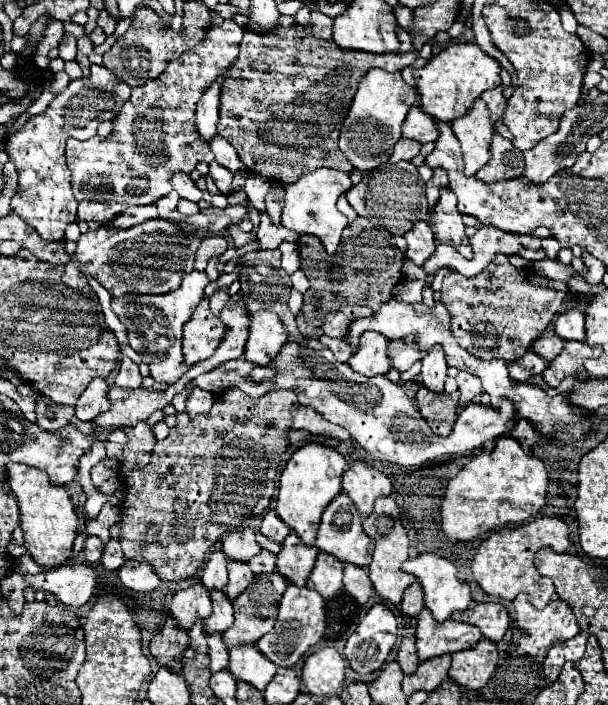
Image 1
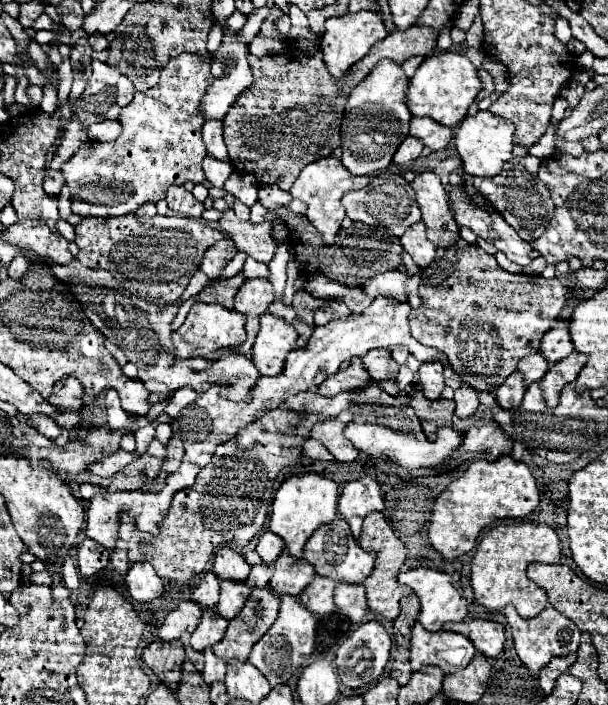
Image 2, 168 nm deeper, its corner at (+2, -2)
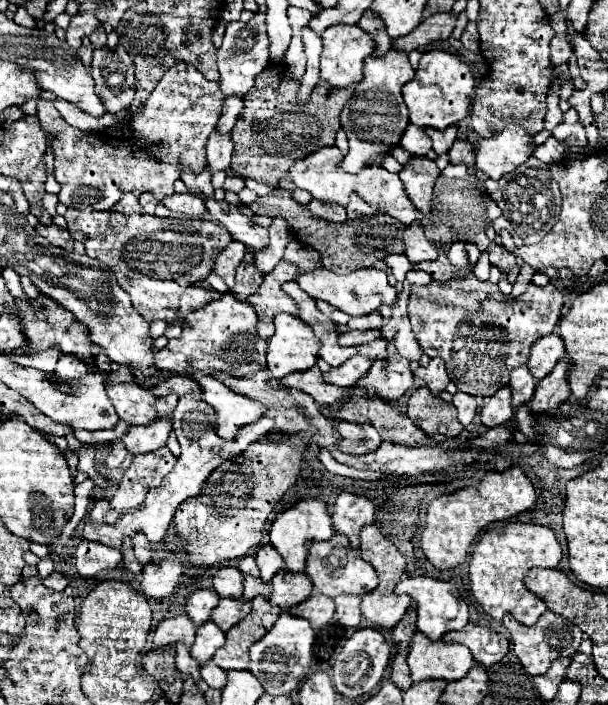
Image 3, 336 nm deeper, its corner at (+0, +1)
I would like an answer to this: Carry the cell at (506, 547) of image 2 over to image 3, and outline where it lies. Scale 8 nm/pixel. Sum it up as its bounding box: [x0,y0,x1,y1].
[469,522,561,626]

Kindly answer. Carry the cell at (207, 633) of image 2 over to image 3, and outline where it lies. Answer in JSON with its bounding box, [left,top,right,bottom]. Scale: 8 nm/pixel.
[191,620,225,664]

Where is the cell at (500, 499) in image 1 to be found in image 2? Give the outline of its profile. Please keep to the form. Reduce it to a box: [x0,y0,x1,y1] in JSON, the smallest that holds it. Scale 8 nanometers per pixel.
[429,455,539,559]

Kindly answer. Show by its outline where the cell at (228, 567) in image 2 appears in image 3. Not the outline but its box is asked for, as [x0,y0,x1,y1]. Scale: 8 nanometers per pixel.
[213,566,243,598]

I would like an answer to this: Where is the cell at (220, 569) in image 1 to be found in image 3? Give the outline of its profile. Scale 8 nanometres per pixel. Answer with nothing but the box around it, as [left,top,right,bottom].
[187,590,221,626]

